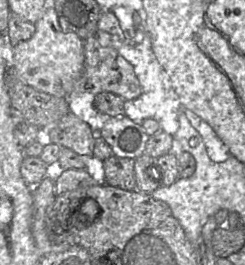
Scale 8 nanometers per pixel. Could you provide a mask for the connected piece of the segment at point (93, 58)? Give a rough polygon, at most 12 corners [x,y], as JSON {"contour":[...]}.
{"contour":[[95,37],[84,39],[84,73],[93,96],[125,101],[142,88],[133,66]]}

